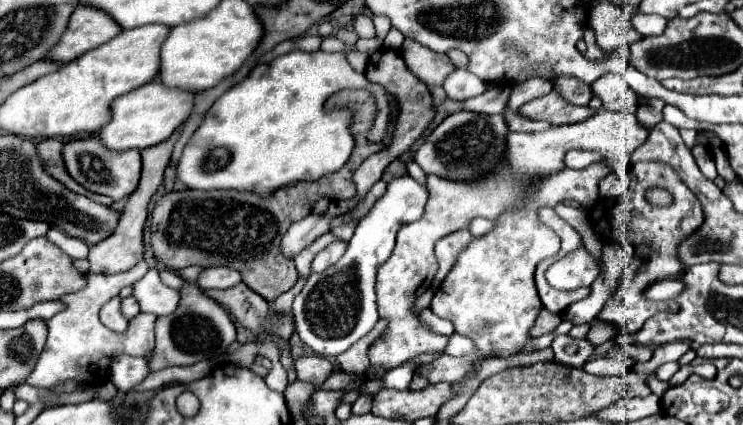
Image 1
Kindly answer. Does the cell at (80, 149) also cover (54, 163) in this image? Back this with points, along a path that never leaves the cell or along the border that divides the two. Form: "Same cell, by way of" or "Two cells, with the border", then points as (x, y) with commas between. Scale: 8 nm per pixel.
Two cells, with the border (64, 142), (63, 158), (70, 175), (79, 184), (82, 184), (83, 188), (95, 194), (111, 197), (114, 201)

